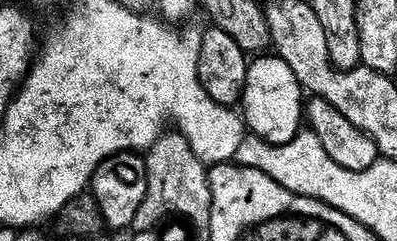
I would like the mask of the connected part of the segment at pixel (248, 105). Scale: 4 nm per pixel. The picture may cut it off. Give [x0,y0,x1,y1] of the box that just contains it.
[241,56,305,145]

